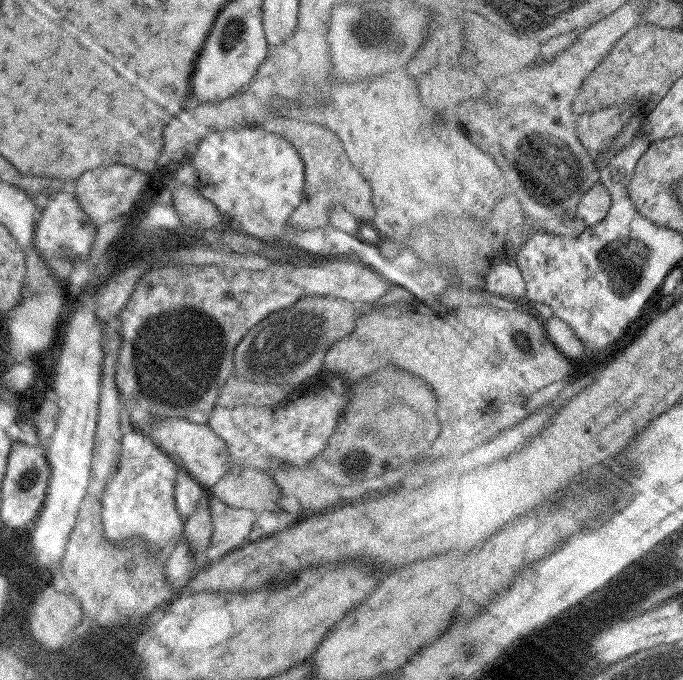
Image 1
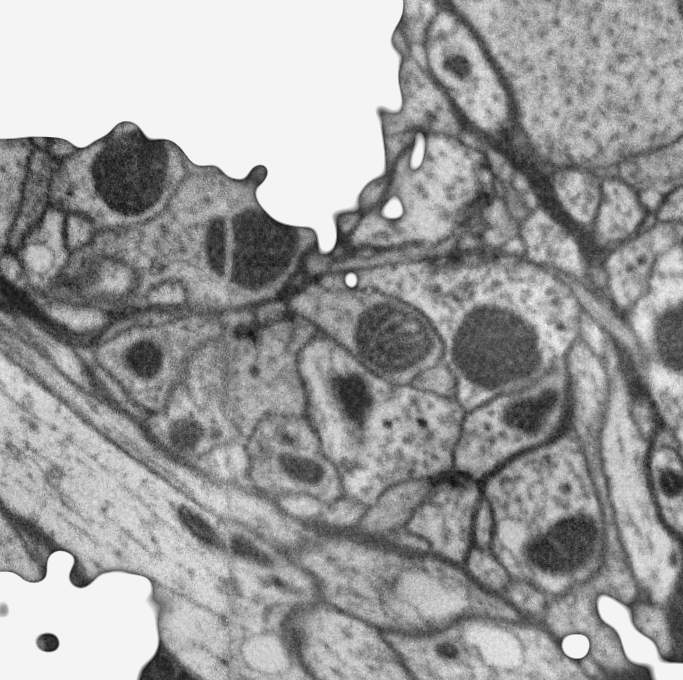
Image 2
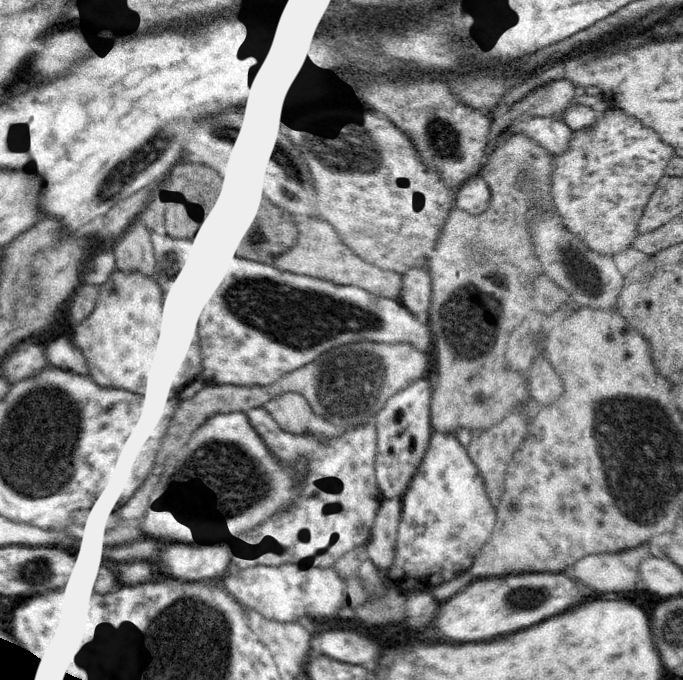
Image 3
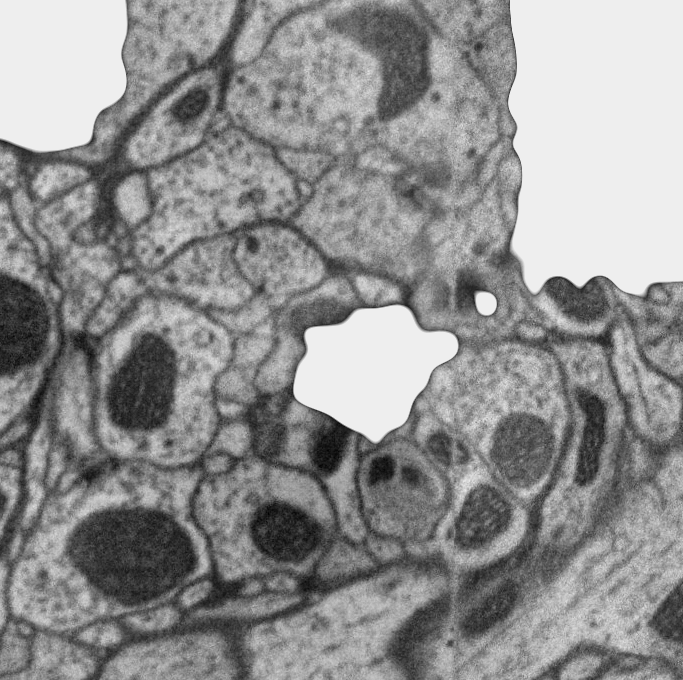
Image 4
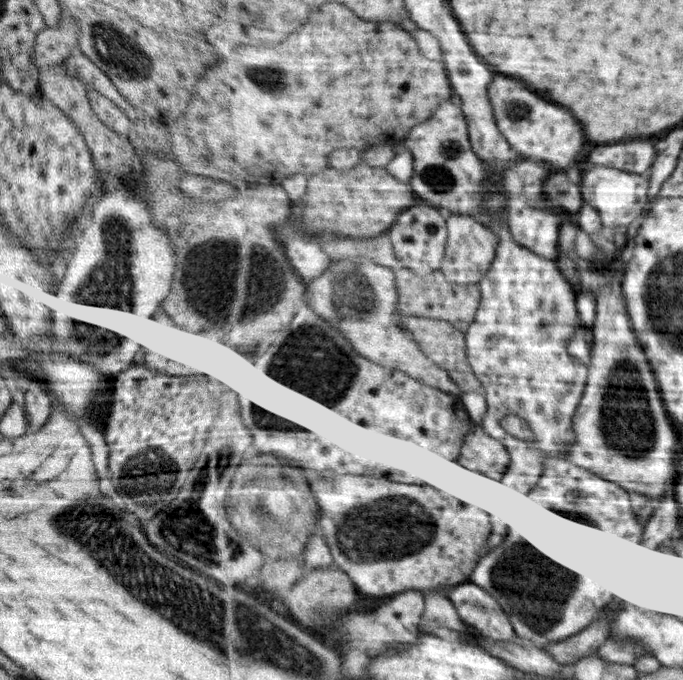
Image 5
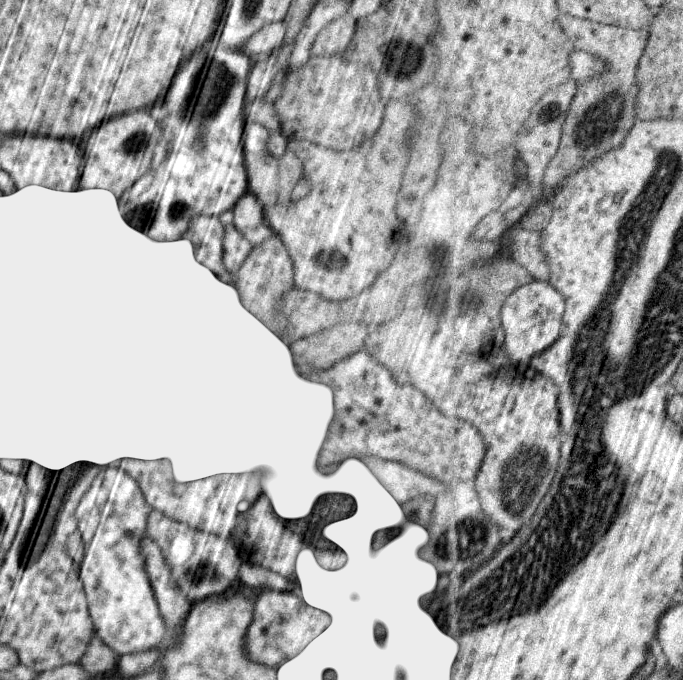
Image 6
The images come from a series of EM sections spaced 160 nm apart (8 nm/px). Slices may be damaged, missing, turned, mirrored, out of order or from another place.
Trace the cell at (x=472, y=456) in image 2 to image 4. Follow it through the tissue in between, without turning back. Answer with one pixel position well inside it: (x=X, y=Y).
(x=152, y=376)

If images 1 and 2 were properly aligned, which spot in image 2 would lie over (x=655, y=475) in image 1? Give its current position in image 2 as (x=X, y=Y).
(x=32, y=470)

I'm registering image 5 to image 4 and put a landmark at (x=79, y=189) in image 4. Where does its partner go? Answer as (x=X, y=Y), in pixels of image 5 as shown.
(x=601, y=170)

